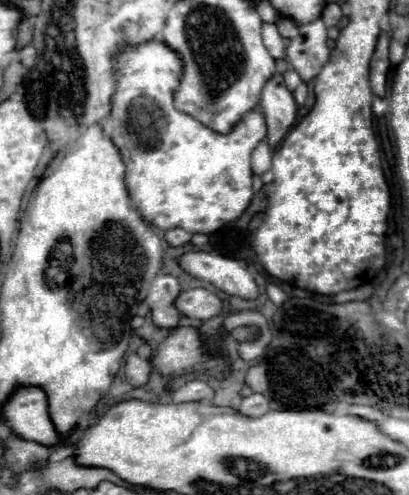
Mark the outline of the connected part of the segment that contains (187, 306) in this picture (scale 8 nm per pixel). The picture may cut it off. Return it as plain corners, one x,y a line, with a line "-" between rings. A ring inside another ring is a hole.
188,289
176,297
176,309
192,319
210,319
220,313
222,299
206,289

